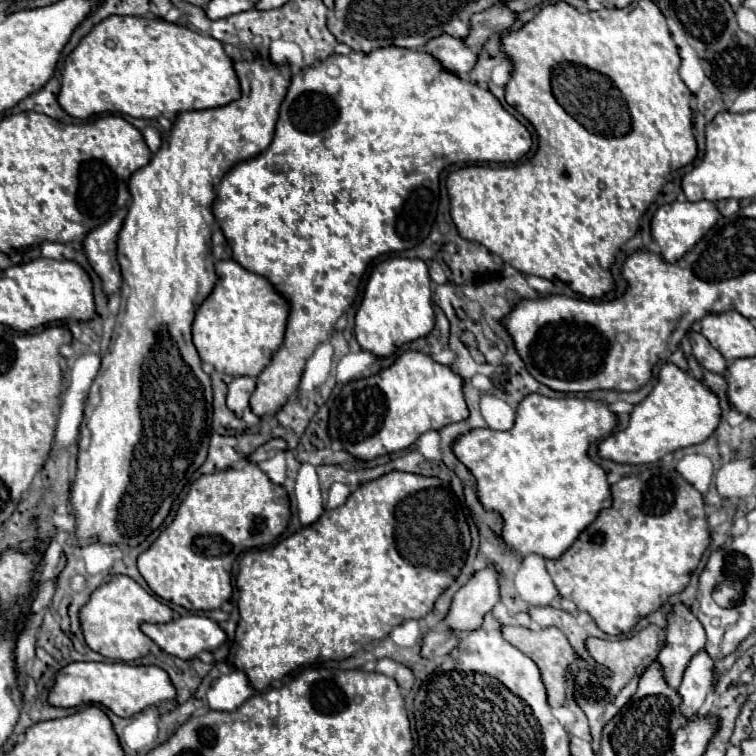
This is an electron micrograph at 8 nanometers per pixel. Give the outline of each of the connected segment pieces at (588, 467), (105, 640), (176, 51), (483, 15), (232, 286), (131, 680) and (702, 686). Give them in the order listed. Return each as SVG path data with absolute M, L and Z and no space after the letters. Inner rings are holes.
M529 394L521 400L515 426L511 430L497 432L489 428L475 428L453 442L453 454L475 476L477 498L483 508L497 512L503 518L501 540L505 540L505 544L509 544L509 548L519 552L523 558L529 554L541 554L543 558L557 560L597 518L597 514L611 506L607 474L601 466L589 460L587 448L595 440L609 436L615 426L617 418L603 402L589 398L545 398L541 394Z
M117 574L109 582L103 582L93 594L91 600L81 608L81 628L85 642L91 650L103 654L111 660L135 660L149 654L151 638L147 638L141 630L141 622L169 622L173 616L171 608L159 602L153 594L143 590L133 578Z
M109 16L109 18L105 18L101 24L93 26L93 30L91 30L87 36L83 36L83 40L79 42L79 46L65 58L63 72L61 72L61 92L59 92L57 100L59 100L61 108L63 108L69 116L75 116L75 118L81 118L81 120L87 120L87 118L97 116L97 114L115 114L115 112L121 112L121 114L127 114L127 116L133 116L133 118L159 118L159 116L165 116L165 118L169 118L169 120L173 122L179 112L225 106L225 104L237 100L239 96L241 96L241 88L239 88L239 80L237 80L235 72L233 72L233 62L231 62L229 56L225 54L223 44L221 44L219 40L213 40L209 34L189 30L189 28L179 26L179 24L173 24L173 22L165 22L165 20L161 20L161 18Z
M497 4L485 12L477 12L471 16L469 36L463 38L463 42L473 52L479 52L491 34L507 30L513 24L513 20L515 20L515 14L509 12L505 4Z
M235 260L215 262L215 272L219 276L213 292L197 308L193 320L193 344L203 362L215 366L217 372L237 376L253 376L271 362L271 356L283 342L289 304L277 290L265 280Z
M71 662L61 668L49 690L47 702L51 706L79 706L79 704L101 704L121 718L135 716L145 708L171 700L175 688L165 670L157 666L129 666L125 662Z
M701 650L697 652L697 656L693 656L693 660L685 668L679 686L679 694L683 696L681 710L687 716L695 714L705 702L705 696L713 688L713 684L715 684L715 660L705 650Z

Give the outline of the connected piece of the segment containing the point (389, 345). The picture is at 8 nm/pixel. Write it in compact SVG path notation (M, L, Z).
M393 256L379 262L365 284L361 306L355 314L355 338L363 350L375 356L389 356L405 342L427 336L433 330L435 314L431 304L431 280L421 258Z

